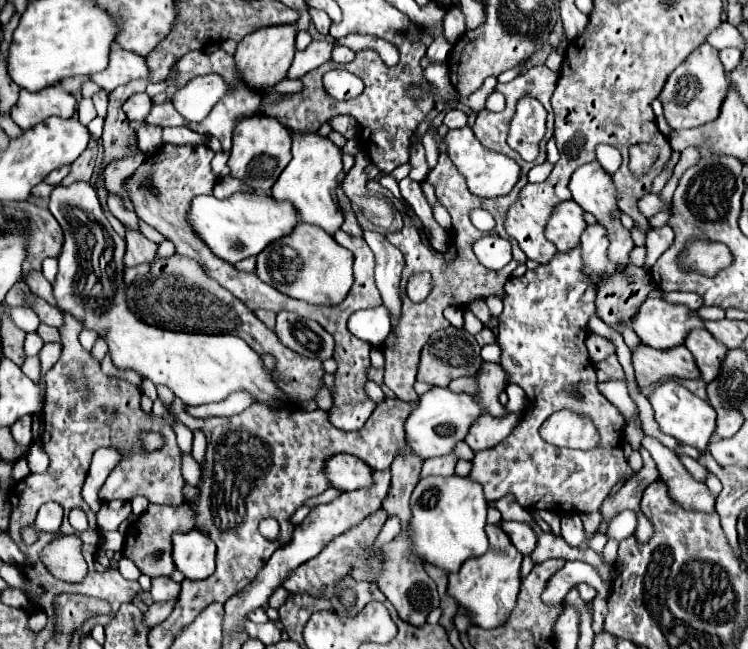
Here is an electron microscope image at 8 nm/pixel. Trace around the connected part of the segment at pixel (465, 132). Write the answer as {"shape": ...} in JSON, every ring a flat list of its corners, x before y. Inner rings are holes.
{"shape":[[470,127,448,131,448,135,444,137,444,143,448,147,448,157,454,161,454,165,458,167,458,171,466,177,466,183,468,183,470,189,474,189,474,191,476,189,484,189,484,187,488,187,490,183,496,181,496,193,476,193,476,195,480,195,480,197,506,195,514,187,514,183,518,181,520,167,516,165,516,161,510,159,510,157,504,157,500,153,484,149,484,145,480,145,480,141,474,137,474,133,472,133]]}

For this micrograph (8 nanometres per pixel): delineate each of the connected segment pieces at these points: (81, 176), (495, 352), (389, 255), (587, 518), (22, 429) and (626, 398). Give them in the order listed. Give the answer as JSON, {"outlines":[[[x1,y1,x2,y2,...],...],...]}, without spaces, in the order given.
{"outlines":[[[90,141,88,149,72,163,70,173,64,177,62,185,72,185,76,181,90,181,94,173,94,159,96,159,96,141]],[[492,343,492,345,486,345,481,349,481,357,484,361,500,363,502,357,502,349,498,343]],[[364,229,364,241,370,245,370,249,376,255,376,285,380,289,384,305,392,313,392,325,396,325,398,315,400,315,400,275,404,267,404,257,402,251,396,249,382,233,374,233]],[[600,511,590,513,590,515,582,515,582,521,584,521,586,537,592,537,594,535,594,529,598,529,598,525,600,525]],[[24,417,20,421,16,421,16,425,12,425,12,437,16,443,20,445,30,445,30,427,32,427,32,417]],[[626,379,598,383,598,389,600,389,600,393,604,393,604,397,610,399,612,405,616,405,616,409,620,409,626,423,632,423,634,419,638,419,638,407,628,393]]]}

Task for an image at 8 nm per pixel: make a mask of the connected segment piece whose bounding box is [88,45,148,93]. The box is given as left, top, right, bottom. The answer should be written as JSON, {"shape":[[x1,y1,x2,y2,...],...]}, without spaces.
{"shape":[[114,45,112,53,110,53,108,67,104,71,100,71,100,73,90,75,88,79,94,81,96,85,100,85,104,91,110,93,118,85,126,85,128,81,138,79,138,77,148,77,146,59]]}

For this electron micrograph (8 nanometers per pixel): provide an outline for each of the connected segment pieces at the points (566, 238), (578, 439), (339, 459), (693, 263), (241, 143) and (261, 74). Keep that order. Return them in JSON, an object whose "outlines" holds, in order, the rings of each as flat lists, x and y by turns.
{"outlines":[[[572,199,552,209,546,225,546,237,558,247,558,251,568,251,580,243,580,235,586,229,582,213,584,211]],[[557,411,550,415,542,427,540,435,544,441,556,447,572,447,572,449,594,449,596,447,596,425,584,413]],[[346,453,330,457,324,463,324,475,328,477,330,485,340,491,362,489,372,483,372,469,364,465,364,461,360,461,358,457]],[[690,241,680,259,680,265,684,269,694,269,708,277,728,267,730,263,732,263,732,255,728,247,712,241]],[[256,115,244,119,234,129,234,141,228,159,228,167,232,171,230,175,246,181,252,189,262,189,264,193,268,193,278,175,282,173,282,169,290,163,290,145,292,145,292,131,280,121,276,121,276,117]],[[278,25,278,27,264,27,256,33,250,33,238,43,234,61,236,69,242,77,242,81,254,89,254,93,262,93,268,87,274,87,286,77,286,71,292,63,292,57,296,53,294,47,294,37,296,37,296,25]]]}

